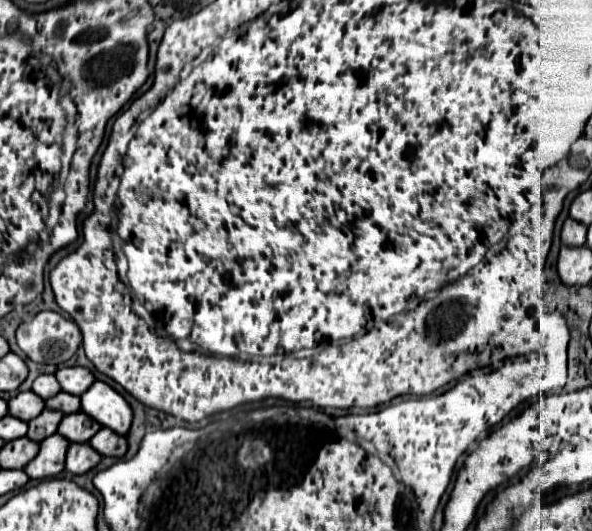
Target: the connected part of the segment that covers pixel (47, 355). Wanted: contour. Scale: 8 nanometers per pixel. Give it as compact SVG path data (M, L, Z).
M38 312L32 320L22 322L16 330L16 342L20 346L20 350L38 364L62 364L66 360L72 358L72 354L78 350L82 336L78 326L72 320L66 320L62 314L58 312Z

